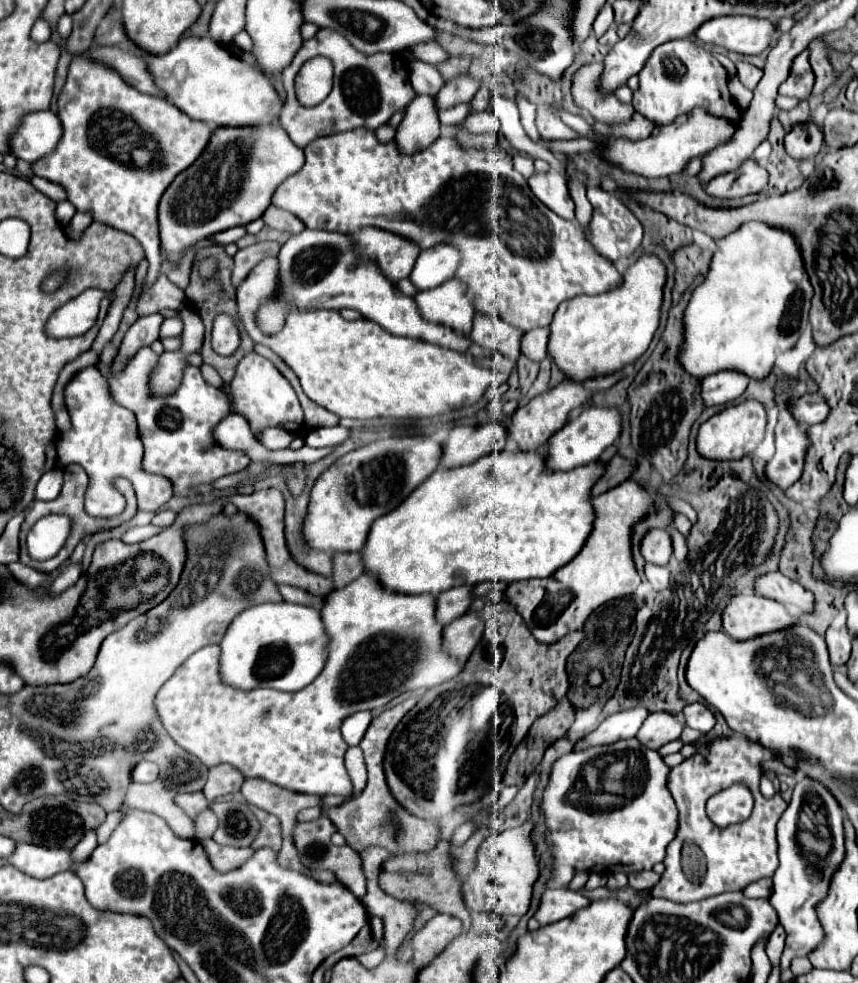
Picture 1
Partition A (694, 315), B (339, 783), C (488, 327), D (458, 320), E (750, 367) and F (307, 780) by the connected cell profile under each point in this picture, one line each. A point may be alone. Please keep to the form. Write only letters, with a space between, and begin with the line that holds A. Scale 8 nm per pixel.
A E
B F
C
D

